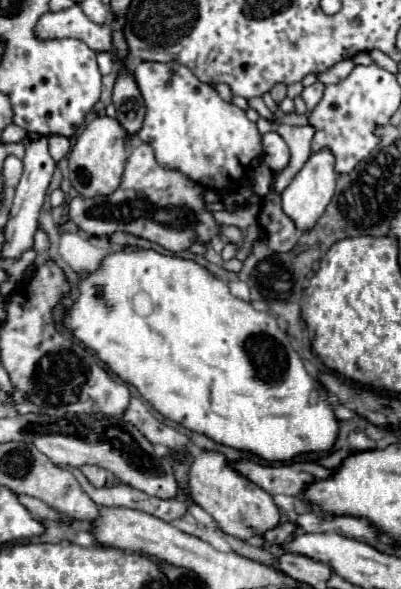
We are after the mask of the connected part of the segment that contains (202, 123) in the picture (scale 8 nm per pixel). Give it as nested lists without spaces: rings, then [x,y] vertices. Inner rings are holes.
[[[144,60],[132,72],[146,102],[146,118],[138,138],[154,148],[162,166],[176,168],[206,186],[230,186],[246,176],[252,158],[262,154],[262,144],[256,124],[246,118],[242,108],[224,102],[212,86],[200,82],[180,62]]]

